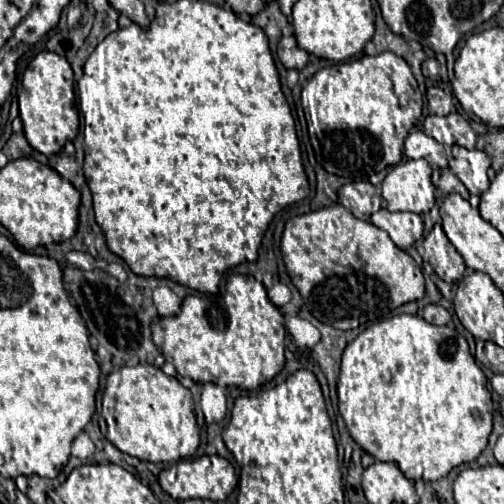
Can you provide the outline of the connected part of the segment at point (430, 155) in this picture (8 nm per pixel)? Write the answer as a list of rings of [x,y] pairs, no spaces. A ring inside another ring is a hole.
[[[412,131],[406,137],[406,157],[426,159],[432,167],[446,167],[448,165],[446,147],[422,131]]]

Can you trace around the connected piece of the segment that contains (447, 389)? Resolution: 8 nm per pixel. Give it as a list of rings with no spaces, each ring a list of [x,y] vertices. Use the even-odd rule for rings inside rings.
[[[396,315],[392,319],[374,323],[366,331],[362,331],[352,343],[346,345],[346,349],[342,353],[342,369],[340,369],[340,377],[338,377],[338,409],[340,409],[340,415],[344,417],[348,433],[366,453],[370,453],[376,461],[396,463],[398,469],[404,473],[404,477],[408,477],[412,481],[418,481],[418,479],[438,481],[438,479],[446,477],[454,467],[474,461],[486,449],[488,435],[492,431],[492,399],[490,399],[490,391],[486,387],[486,375],[482,373],[482,369],[476,365],[474,357],[470,355],[466,339],[456,329],[426,323],[418,315]]]

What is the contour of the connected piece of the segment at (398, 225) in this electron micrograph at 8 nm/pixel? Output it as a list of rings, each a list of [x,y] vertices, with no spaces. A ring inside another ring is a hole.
[[[380,209],[372,215],[372,223],[386,231],[390,235],[390,239],[400,247],[400,249],[406,249],[410,247],[416,239],[420,239],[422,231],[424,231],[424,225],[422,225],[422,219],[420,215],[416,213],[410,213],[410,211],[398,211],[398,213],[392,213],[388,209]]]

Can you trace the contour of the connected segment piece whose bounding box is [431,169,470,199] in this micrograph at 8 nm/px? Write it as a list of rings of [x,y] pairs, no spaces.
[[[434,169],[431,175],[431,181],[438,189],[442,189],[444,193],[458,193],[464,199],[470,197],[468,189],[460,183],[460,179],[456,175],[448,173],[448,169]]]

